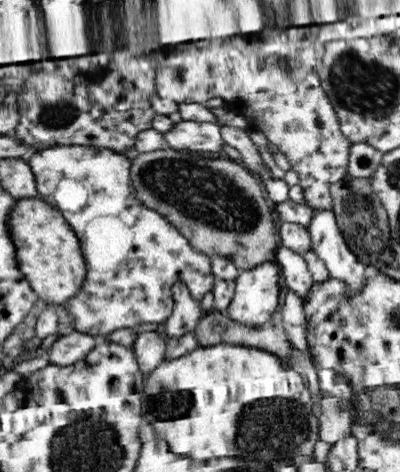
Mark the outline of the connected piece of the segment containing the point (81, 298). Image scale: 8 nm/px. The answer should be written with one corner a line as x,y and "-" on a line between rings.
56,144
34,152
28,164
34,174
38,197
54,205
66,217
80,242
86,273
81,286
63,304
72,319
72,332
91,335
95,339
98,337
99,341
103,340
104,335
136,327
140,323
162,326
174,309
174,287
188,288
197,301
212,291
216,277
211,270
211,256
196,250
172,222
137,199
131,183
132,160
124,154
108,146

